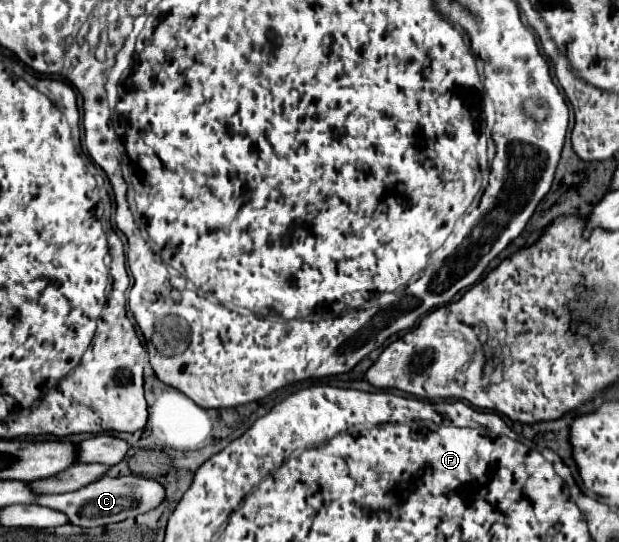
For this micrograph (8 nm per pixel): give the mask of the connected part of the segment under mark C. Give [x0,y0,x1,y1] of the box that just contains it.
[37,474,165,526]

